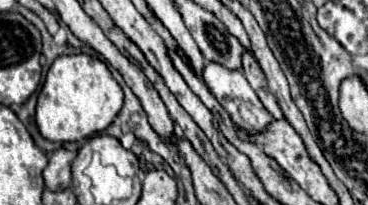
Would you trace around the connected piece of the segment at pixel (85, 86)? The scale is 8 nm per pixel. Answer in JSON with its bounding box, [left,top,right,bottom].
[35,53,123,141]

